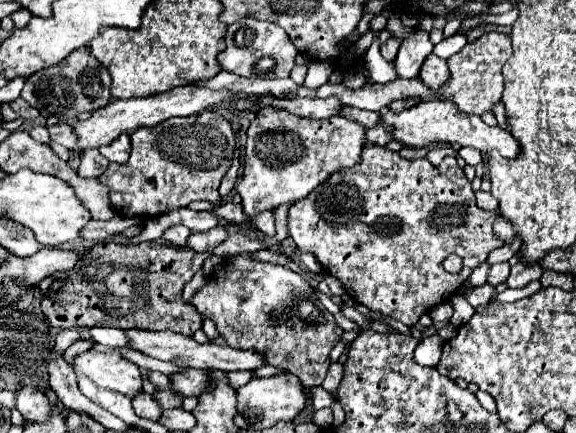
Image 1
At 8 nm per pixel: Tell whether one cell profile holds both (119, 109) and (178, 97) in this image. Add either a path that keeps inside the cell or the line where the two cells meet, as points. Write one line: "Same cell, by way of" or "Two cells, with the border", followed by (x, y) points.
Same cell, by way of (131, 106)

